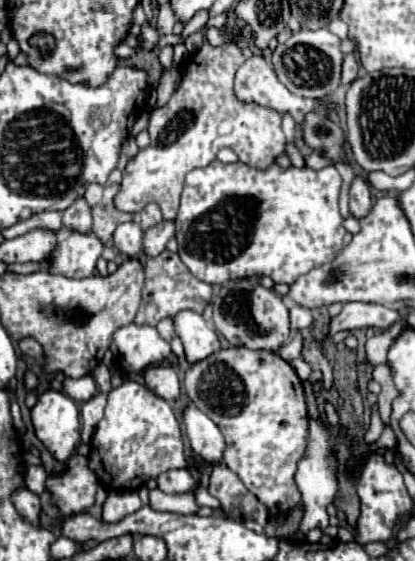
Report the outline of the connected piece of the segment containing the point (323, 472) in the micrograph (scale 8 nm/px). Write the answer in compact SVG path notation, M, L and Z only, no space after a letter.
M311 418L311 422L309 422L309 448L307 448L307 454L301 458L297 474L295 474L297 486L299 486L301 496L303 496L303 508L305 508L305 514L303 514L303 520L299 526L299 532L303 536L313 528L325 530L329 526L327 504L331 504L331 500L337 492L337 468L339 468L339 464L331 452L329 430L323 428L323 424L319 420Z

